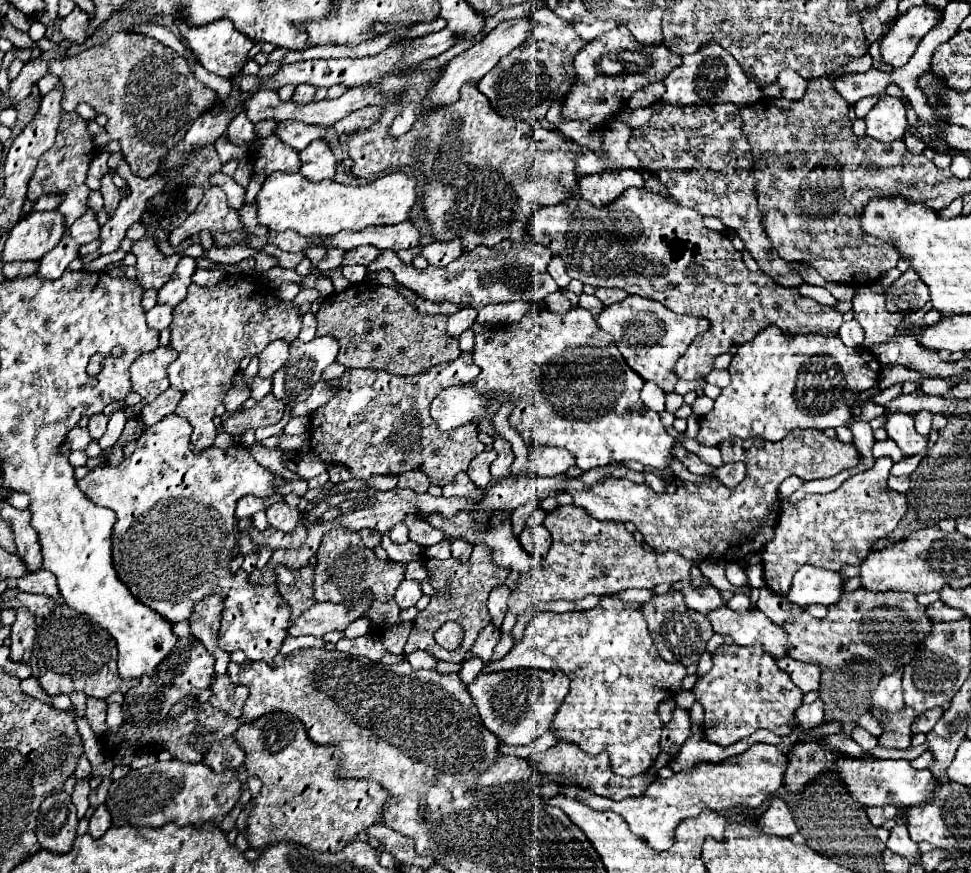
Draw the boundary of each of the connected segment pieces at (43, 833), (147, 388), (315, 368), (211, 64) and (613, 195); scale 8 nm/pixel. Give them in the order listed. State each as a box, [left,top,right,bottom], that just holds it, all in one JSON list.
[[36,790,76,854],[130,346,178,402],[272,336,340,404],[176,16,254,76],[578,168,644,206]]

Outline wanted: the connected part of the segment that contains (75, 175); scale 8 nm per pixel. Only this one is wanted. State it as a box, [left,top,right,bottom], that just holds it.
[28,112,94,224]

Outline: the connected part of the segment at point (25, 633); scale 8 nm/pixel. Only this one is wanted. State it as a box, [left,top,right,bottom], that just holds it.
[10,610,36,662]

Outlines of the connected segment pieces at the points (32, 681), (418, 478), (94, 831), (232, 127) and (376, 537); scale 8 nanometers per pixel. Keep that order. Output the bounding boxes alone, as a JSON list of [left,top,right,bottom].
[[22,676,52,706],[398,470,430,494],[88,804,112,838],[227,112,255,146],[360,528,382,548]]

